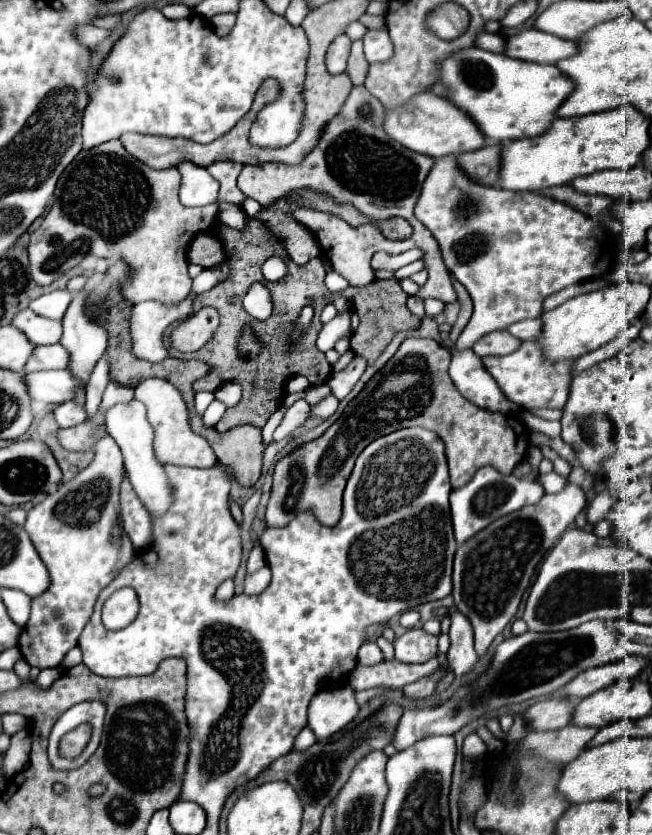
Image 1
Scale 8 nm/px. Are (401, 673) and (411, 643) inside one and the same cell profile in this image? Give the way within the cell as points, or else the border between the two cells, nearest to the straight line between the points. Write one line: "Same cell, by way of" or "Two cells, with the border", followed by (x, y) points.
Two cells, with the border (394, 659), (398, 660), (400, 663), (403, 664), (424, 664), (431, 660), (431, 658), (438, 657)

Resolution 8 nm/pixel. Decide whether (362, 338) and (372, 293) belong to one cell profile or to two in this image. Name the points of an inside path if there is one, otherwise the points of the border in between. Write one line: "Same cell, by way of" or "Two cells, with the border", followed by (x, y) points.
Same cell, by way of (373, 314)

